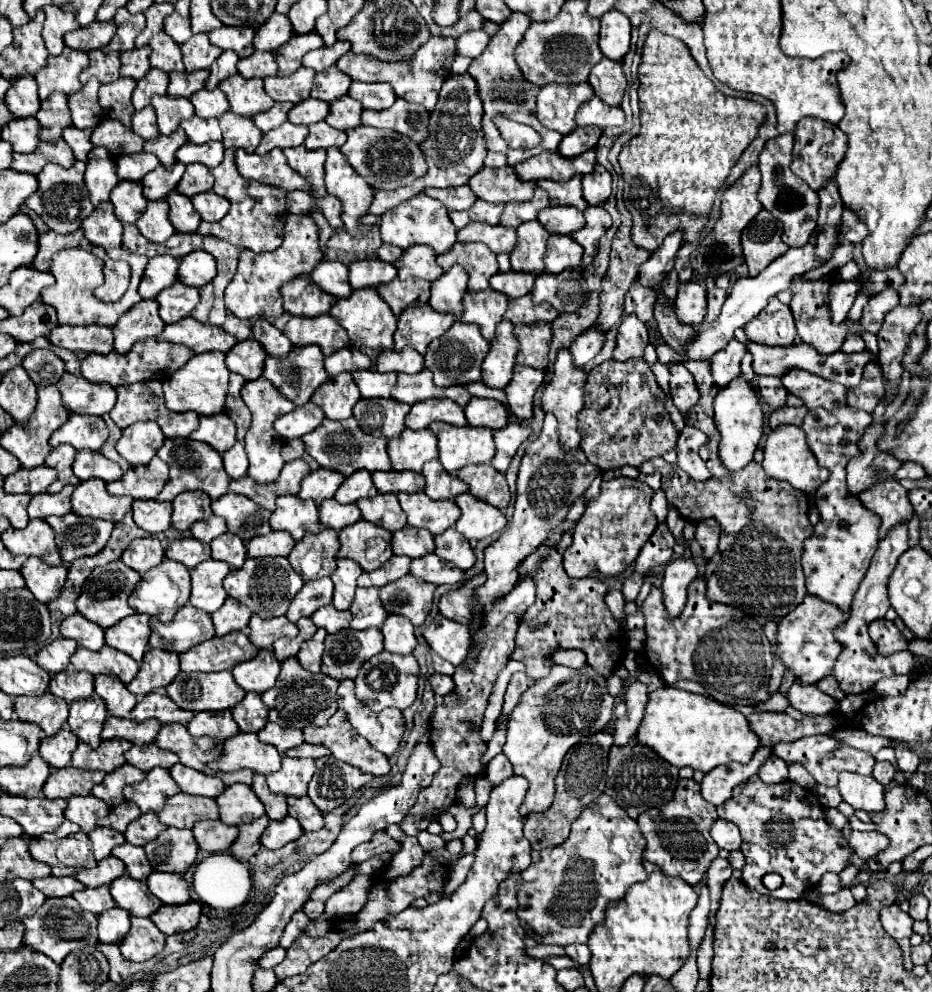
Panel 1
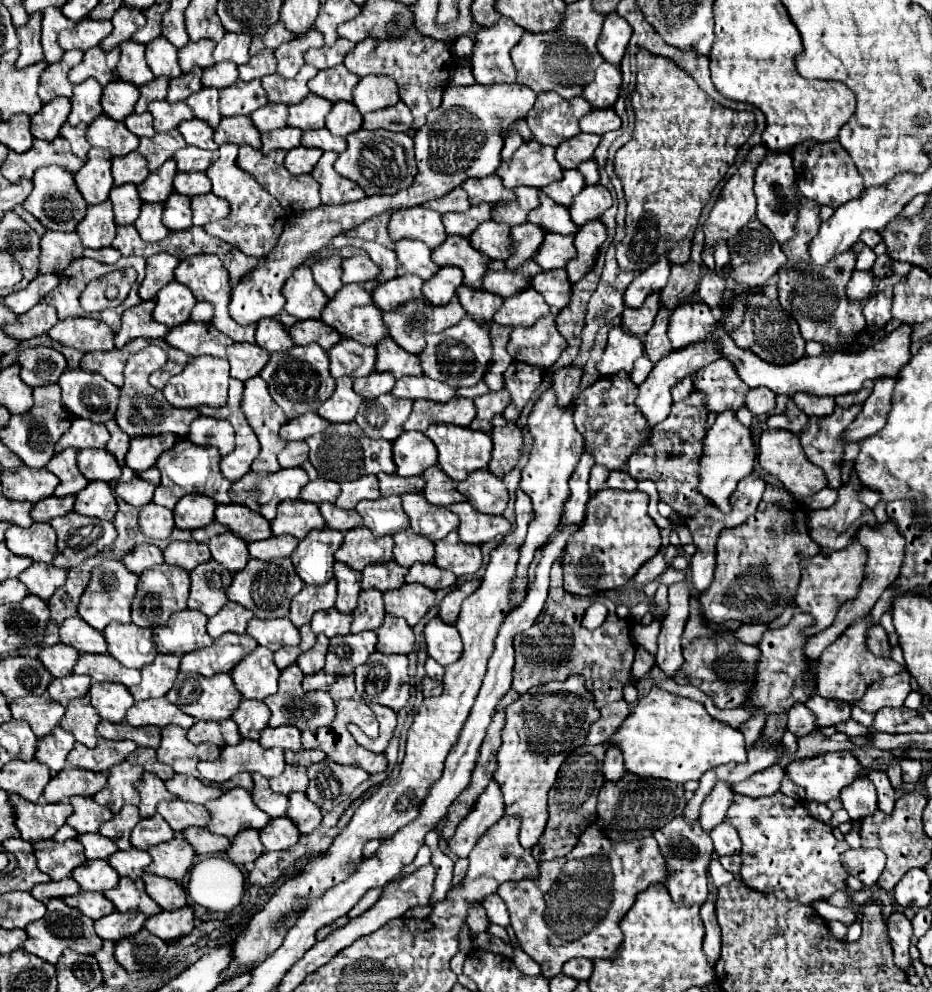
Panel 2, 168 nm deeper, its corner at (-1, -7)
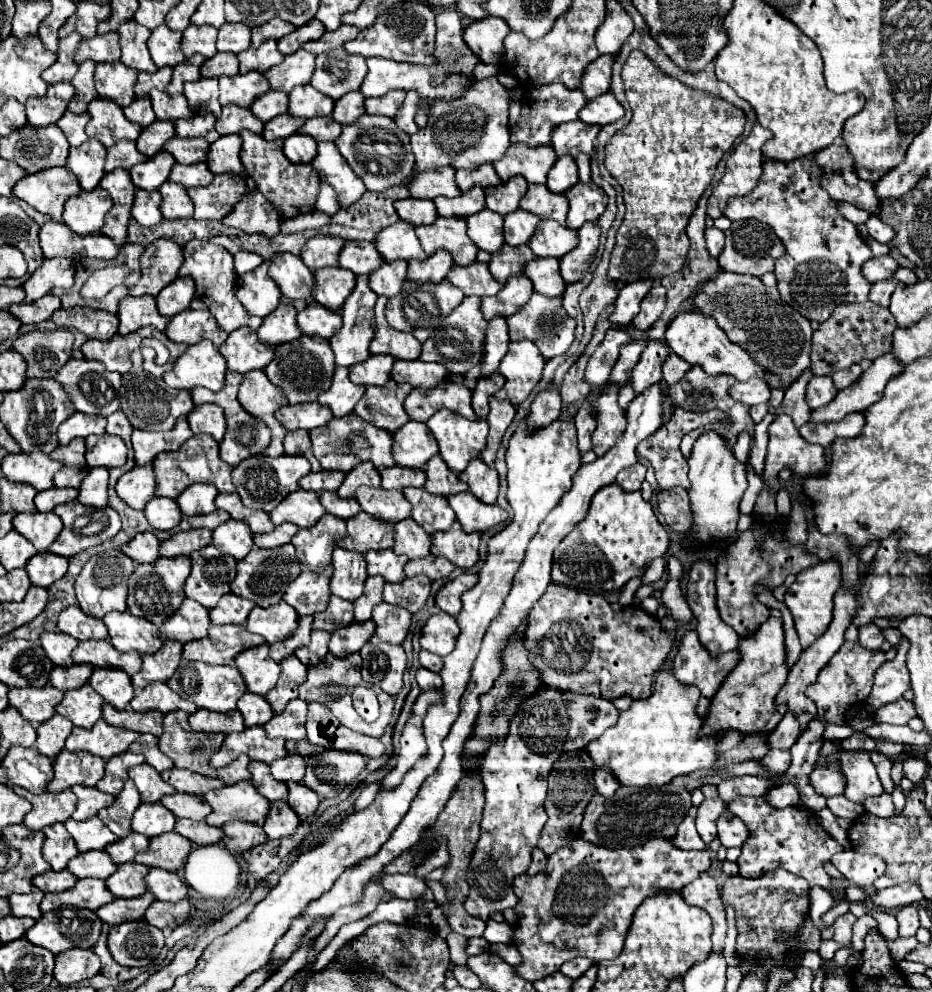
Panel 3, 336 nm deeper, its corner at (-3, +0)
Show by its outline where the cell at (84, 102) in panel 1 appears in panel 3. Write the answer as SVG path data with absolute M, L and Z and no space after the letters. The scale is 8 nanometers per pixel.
M85 61L83 65L79 65L79 71L71 81L75 87L75 97L69 101L69 107L67 107L71 113L85 113L89 103L97 99L99 93L95 91L93 71L95 71L93 61Z

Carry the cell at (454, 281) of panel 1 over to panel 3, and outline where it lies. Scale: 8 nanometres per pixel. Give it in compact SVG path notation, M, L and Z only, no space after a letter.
M447 251L431 255L427 261L411 261L407 279L411 281L443 281L453 269L453 257Z

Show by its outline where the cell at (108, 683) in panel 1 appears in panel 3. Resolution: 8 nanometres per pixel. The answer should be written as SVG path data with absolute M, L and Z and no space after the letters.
M95 669L89 685L115 709L127 709L129 701L133 699L133 687L129 675L121 669Z

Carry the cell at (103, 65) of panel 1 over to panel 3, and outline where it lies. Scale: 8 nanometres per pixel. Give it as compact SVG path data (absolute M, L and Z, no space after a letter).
M107 33L107 35L95 35L91 39L83 39L77 53L75 61L83 63L91 59L93 63L117 63L121 57L119 49L119 35L117 33Z

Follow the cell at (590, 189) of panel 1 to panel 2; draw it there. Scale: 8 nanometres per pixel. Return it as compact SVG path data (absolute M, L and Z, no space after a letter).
M593 184L593 186L585 186L581 190L581 194L573 200L573 204L569 206L571 212L571 220L577 226L583 226L589 220L601 218L601 214L613 204L611 194L605 186L601 184Z

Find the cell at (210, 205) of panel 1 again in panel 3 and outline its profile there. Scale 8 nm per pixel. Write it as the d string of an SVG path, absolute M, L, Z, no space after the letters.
M215 177L207 187L189 189L189 197L195 203L195 219L221 219L231 211L231 205L243 197L247 185L235 181L235 177Z

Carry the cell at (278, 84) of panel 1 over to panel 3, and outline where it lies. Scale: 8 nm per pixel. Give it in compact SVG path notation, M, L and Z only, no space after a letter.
M299 49L297 53L285 57L283 63L271 67L265 73L265 77L271 83L271 89L289 93L295 85L309 83L313 71L315 71L315 55L307 53L305 49Z

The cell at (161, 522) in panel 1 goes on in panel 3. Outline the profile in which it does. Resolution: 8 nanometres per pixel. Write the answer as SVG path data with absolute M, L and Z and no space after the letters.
M153 497L153 499L149 499L149 503L145 505L143 511L145 511L147 521L155 529L161 529L161 531L173 529L181 521L181 511L179 511L177 501L169 499L169 497Z

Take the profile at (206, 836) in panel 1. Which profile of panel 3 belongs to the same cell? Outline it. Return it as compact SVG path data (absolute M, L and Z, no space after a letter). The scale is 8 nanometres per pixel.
M177 819L175 831L197 845L215 845L223 839L223 829L215 829L207 823L197 823L191 819Z

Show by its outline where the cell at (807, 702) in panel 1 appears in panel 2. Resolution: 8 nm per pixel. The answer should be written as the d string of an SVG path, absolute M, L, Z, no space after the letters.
M797 704L797 708L791 708L787 712L789 720L787 720L787 732L795 734L795 738L807 736L809 732L813 732L813 712L809 712L809 708L805 708L803 704Z

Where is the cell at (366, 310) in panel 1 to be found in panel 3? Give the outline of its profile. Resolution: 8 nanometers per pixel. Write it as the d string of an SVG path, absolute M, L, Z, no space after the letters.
M341 267L319 269L315 271L317 285L313 291L313 299L335 313L341 313L343 301L347 301L347 297L355 289L355 279L355 273Z

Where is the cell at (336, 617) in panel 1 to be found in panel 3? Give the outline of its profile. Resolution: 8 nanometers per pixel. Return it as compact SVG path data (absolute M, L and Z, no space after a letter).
M331 597L327 609L313 615L313 629L323 629L331 633L343 625L351 625L351 621L353 621L353 603L343 601L339 597Z

